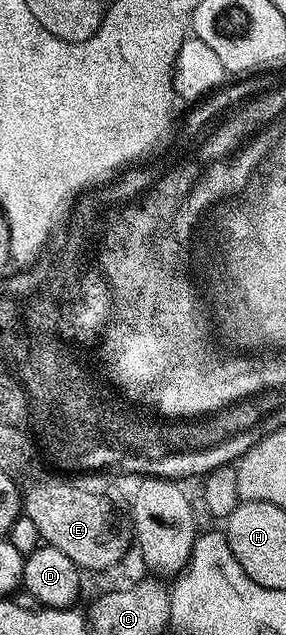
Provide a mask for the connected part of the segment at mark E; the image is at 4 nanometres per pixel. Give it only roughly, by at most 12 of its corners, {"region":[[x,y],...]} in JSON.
{"region":[[98,472],[21,495],[42,542],[88,572],[124,552]]}

